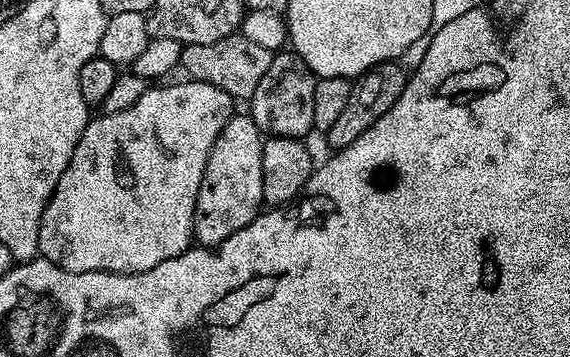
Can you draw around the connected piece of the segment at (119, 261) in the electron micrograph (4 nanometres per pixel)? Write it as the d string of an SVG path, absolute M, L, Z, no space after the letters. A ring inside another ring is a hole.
M195 81L183 82L172 83L169 87L149 86L142 93L142 97L138 97L138 101L134 101L134 105L130 105L130 109L122 109L118 113L110 113L109 115L100 113L97 114L97 119L96 116L89 118L86 129L74 149L74 157L70 157L70 165L66 165L66 173L62 173L62 177L52 194L52 200L46 205L40 218L38 245L40 246L40 255L43 258L74 273L109 271L115 275L133 275L134 273L142 273L146 269L154 269L154 265L162 265L162 261L170 261L170 257L178 257L182 252L189 250L194 239L192 218L196 212L198 189L202 185L202 173L206 169L206 161L210 157L210 149L214 145L218 133L222 133L222 129L234 114L234 108L232 108L234 100L231 95L214 85Z

